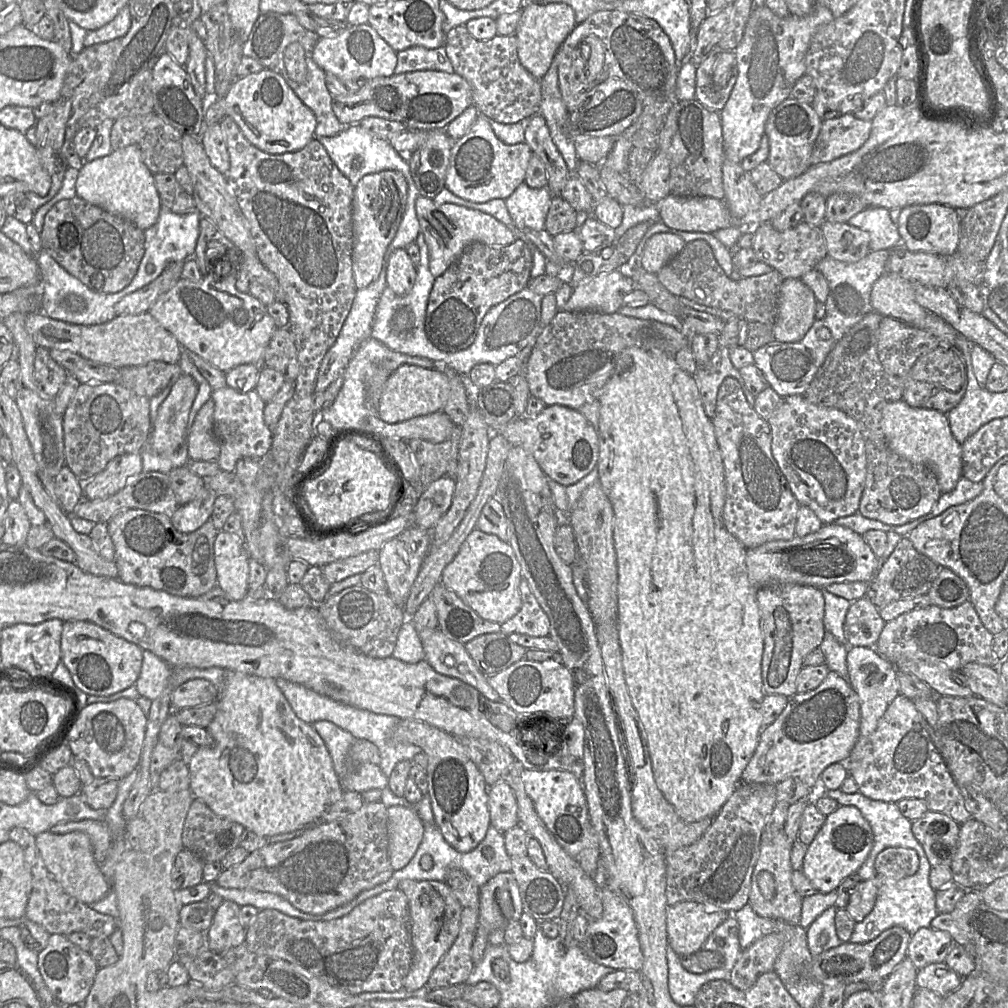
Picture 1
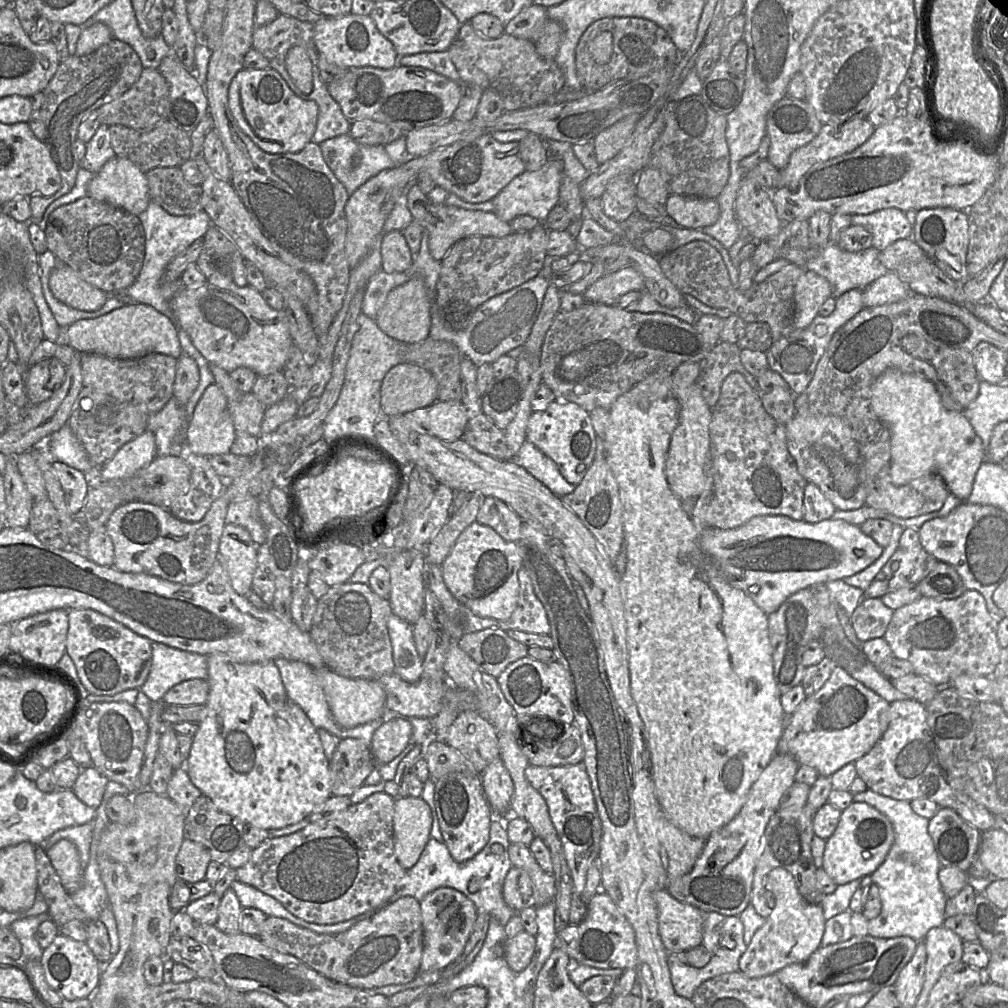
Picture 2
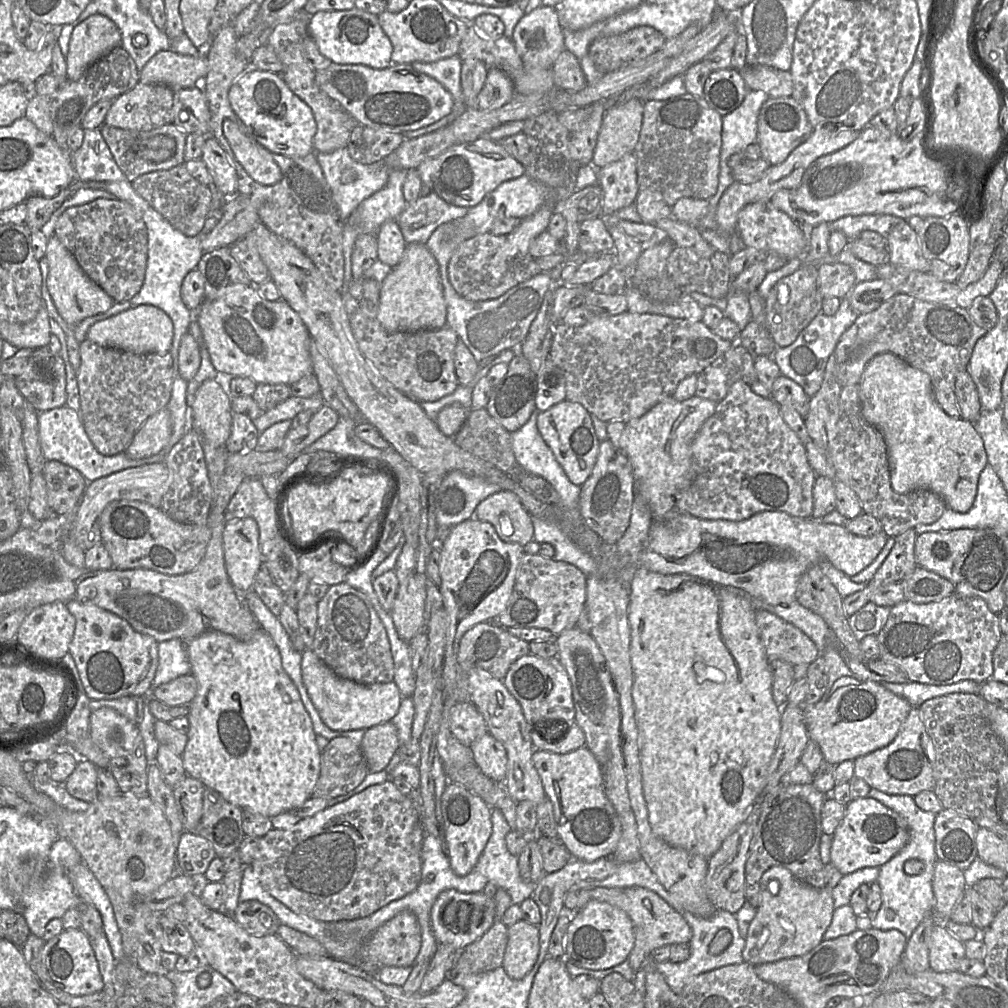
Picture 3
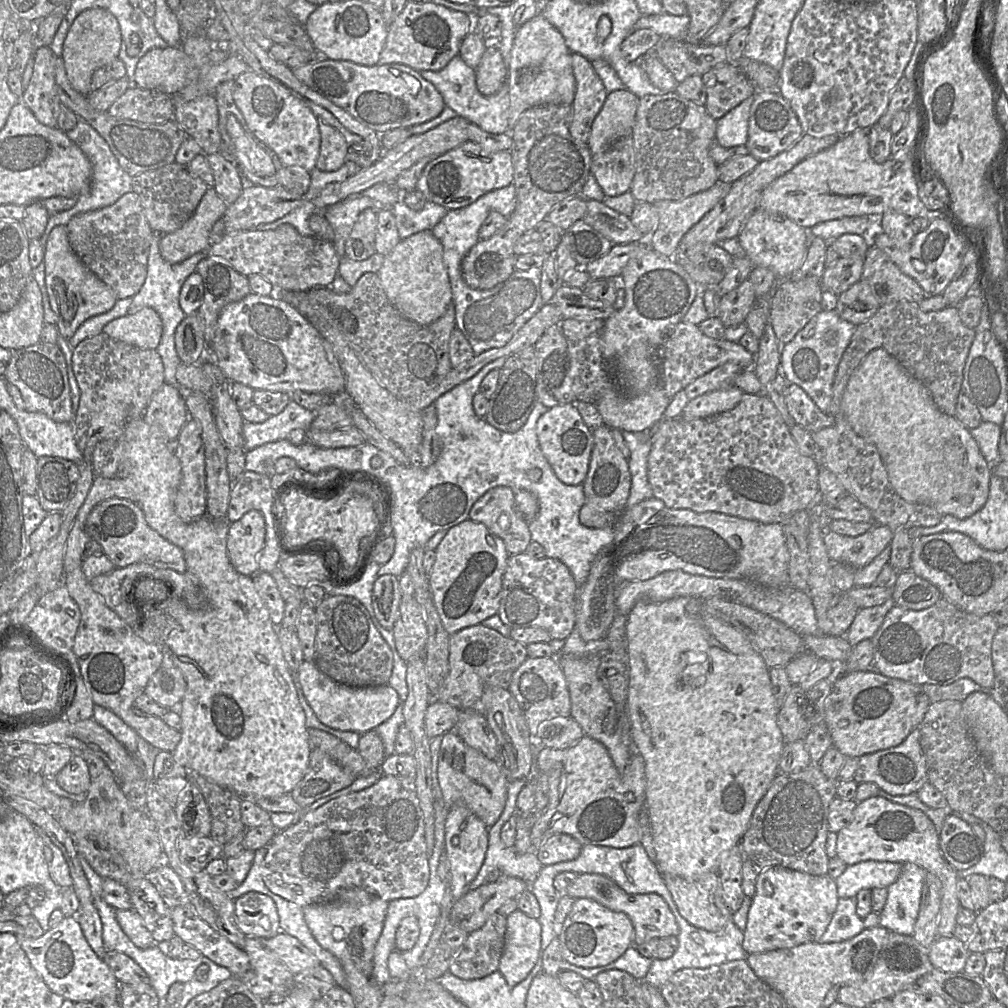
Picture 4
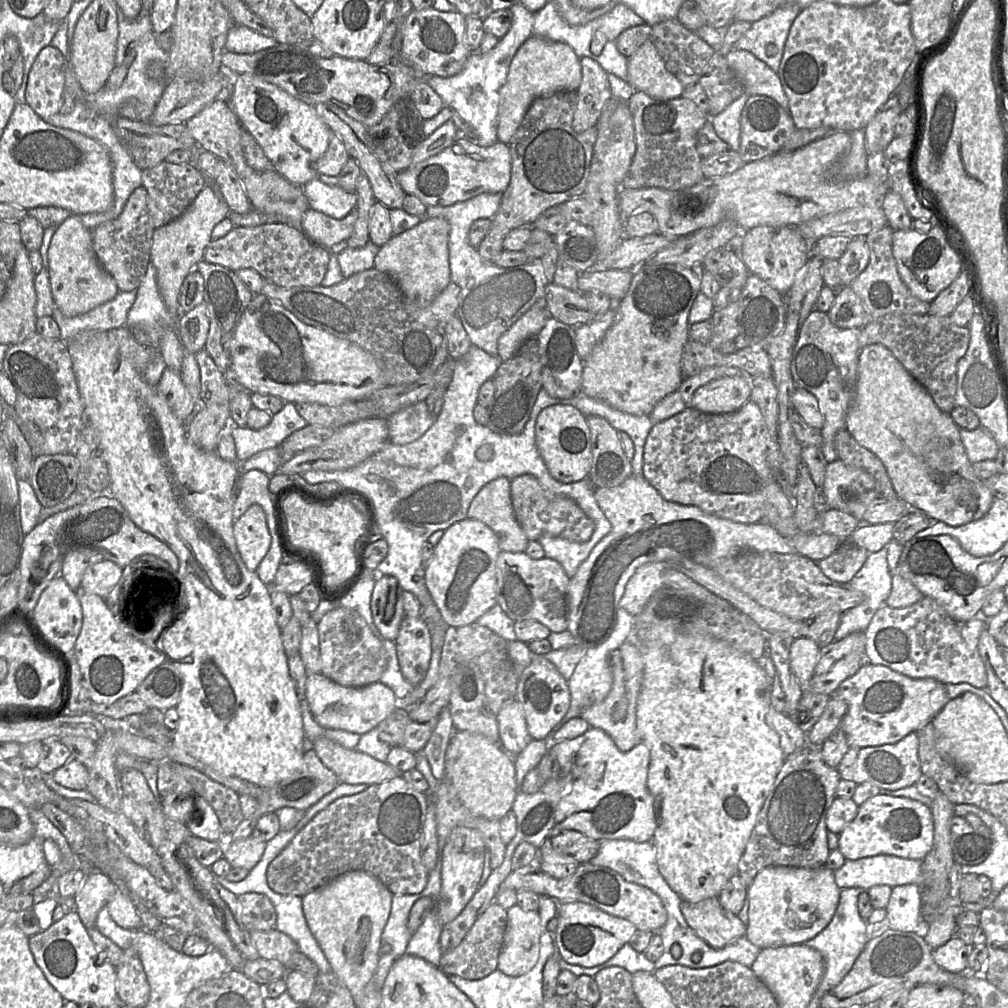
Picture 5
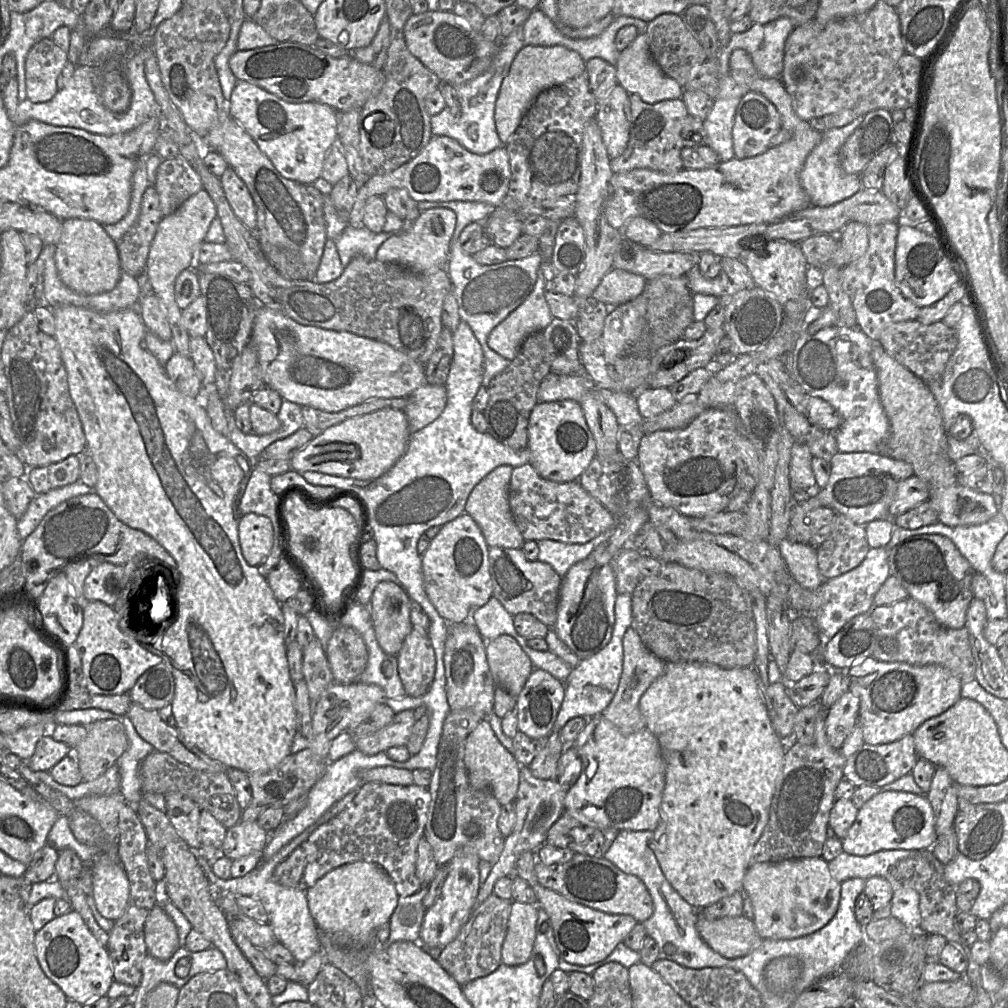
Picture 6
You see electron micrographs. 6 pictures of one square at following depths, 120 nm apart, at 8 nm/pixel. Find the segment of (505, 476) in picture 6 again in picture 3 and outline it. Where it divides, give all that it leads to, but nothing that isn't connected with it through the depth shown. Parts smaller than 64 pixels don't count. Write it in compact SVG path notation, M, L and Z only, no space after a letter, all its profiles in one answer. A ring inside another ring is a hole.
M500 490L481 501L475 508L474 518L490 523L497 536L504 542L517 543L525 548L533 541L532 517L522 506L519 498L510 491Z

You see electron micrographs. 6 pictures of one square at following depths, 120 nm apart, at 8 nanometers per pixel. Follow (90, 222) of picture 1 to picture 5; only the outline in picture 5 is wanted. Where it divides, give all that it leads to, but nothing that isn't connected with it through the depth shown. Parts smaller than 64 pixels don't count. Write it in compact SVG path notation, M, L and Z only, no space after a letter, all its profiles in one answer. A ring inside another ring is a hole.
M142 186L132 192L116 219L103 222L91 230L95 256L102 268L113 277L119 291L129 292L140 286L150 262L154 231L147 208L147 191Z

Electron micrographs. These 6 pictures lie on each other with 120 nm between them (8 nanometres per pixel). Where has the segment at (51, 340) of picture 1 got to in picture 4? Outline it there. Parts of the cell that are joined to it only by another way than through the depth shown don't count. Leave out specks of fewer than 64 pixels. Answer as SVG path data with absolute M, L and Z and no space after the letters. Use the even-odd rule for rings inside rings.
M146 307L110 321L102 332L135 347L155 350L161 340L163 326L158 313Z

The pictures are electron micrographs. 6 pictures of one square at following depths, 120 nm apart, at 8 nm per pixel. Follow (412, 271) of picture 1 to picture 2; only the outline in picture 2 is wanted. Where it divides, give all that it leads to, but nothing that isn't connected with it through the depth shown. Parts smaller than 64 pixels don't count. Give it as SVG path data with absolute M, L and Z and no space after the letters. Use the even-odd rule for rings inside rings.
M391 231L383 236L381 257L385 273L405 272L412 266L413 255L401 231Z

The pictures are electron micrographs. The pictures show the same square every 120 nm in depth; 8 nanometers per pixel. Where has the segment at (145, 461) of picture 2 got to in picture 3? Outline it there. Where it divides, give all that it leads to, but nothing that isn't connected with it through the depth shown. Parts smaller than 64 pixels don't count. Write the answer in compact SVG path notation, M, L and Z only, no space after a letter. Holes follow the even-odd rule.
M163 408L150 416L135 433L125 453L134 459L158 454L168 444L171 436L170 414Z

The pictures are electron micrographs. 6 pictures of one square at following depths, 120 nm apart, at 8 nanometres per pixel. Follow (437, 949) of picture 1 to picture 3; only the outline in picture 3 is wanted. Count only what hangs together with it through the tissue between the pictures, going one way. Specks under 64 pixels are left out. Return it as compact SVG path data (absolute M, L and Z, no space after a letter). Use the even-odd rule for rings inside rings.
M455 889L442 891L431 908L431 925L438 944L449 944L462 951L478 940L496 921L494 899L480 892L461 892Z

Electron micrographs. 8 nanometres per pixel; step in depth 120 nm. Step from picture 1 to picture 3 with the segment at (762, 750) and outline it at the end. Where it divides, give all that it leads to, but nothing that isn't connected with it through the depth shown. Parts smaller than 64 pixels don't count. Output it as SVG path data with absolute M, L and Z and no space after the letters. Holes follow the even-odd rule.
M832 634L826 648L820 654L826 663L828 685L822 698L811 706L804 706L804 720L809 740L816 742L823 754L824 761L838 765L845 760L855 760L860 756L889 745L896 737L902 723L912 709L904 698L886 689L882 683L863 680L853 673L840 655L840 644Z

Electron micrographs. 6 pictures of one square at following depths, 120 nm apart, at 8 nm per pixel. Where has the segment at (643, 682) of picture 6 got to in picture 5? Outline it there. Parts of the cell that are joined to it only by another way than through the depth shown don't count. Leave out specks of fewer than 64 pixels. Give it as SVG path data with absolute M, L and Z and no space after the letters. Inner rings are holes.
M630 639L618 649L609 652L607 662L613 676L611 690L602 702L586 708L580 717L586 720L590 727L606 732L620 751L628 752L641 741L636 721L636 704L644 673L640 647Z

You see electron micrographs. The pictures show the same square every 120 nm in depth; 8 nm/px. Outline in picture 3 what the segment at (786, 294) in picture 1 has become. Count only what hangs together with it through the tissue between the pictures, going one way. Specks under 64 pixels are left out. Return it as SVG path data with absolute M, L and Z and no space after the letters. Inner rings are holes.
M820 263L817 286L823 298L845 298L856 285L855 273L843 263Z

